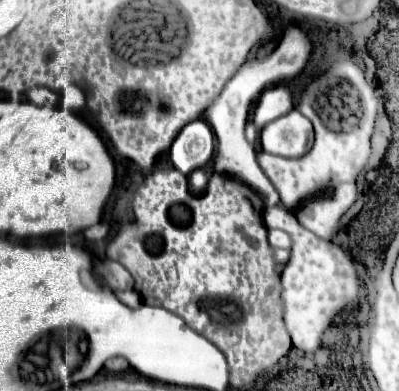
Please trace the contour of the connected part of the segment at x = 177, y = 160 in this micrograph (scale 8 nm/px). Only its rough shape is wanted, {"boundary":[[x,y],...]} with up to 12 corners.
{"boundary":[[205,119],[185,125],[171,145],[175,169],[209,163],[215,135]]}

